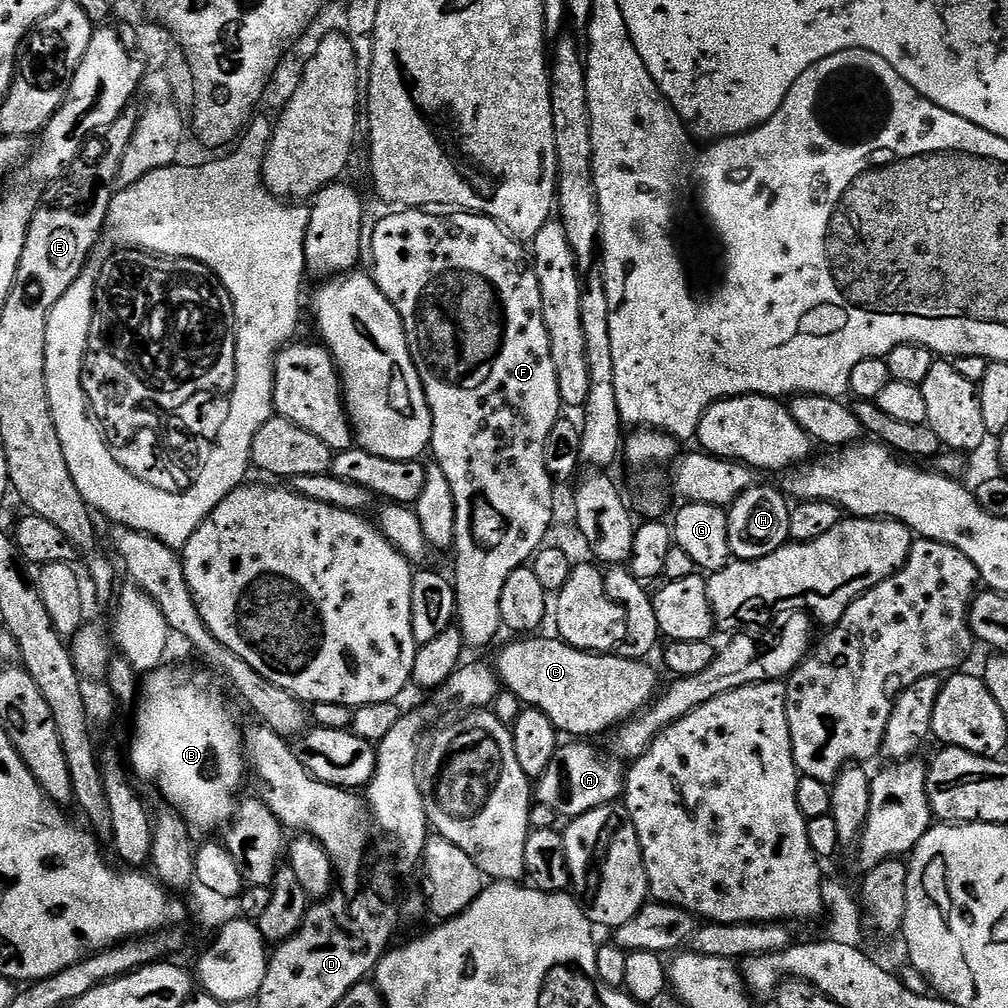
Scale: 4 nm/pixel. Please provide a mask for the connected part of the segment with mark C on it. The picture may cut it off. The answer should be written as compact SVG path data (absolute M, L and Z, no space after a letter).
M516 638L513 644L506 645L500 652L498 675L501 685L515 694L521 705L547 714L550 722L554 722L557 733L569 732L572 738L596 738L592 736L607 728L615 729L624 721L640 715L658 695L656 672L643 659L631 660L617 654L583 652L559 638L536 639L540 638Z

